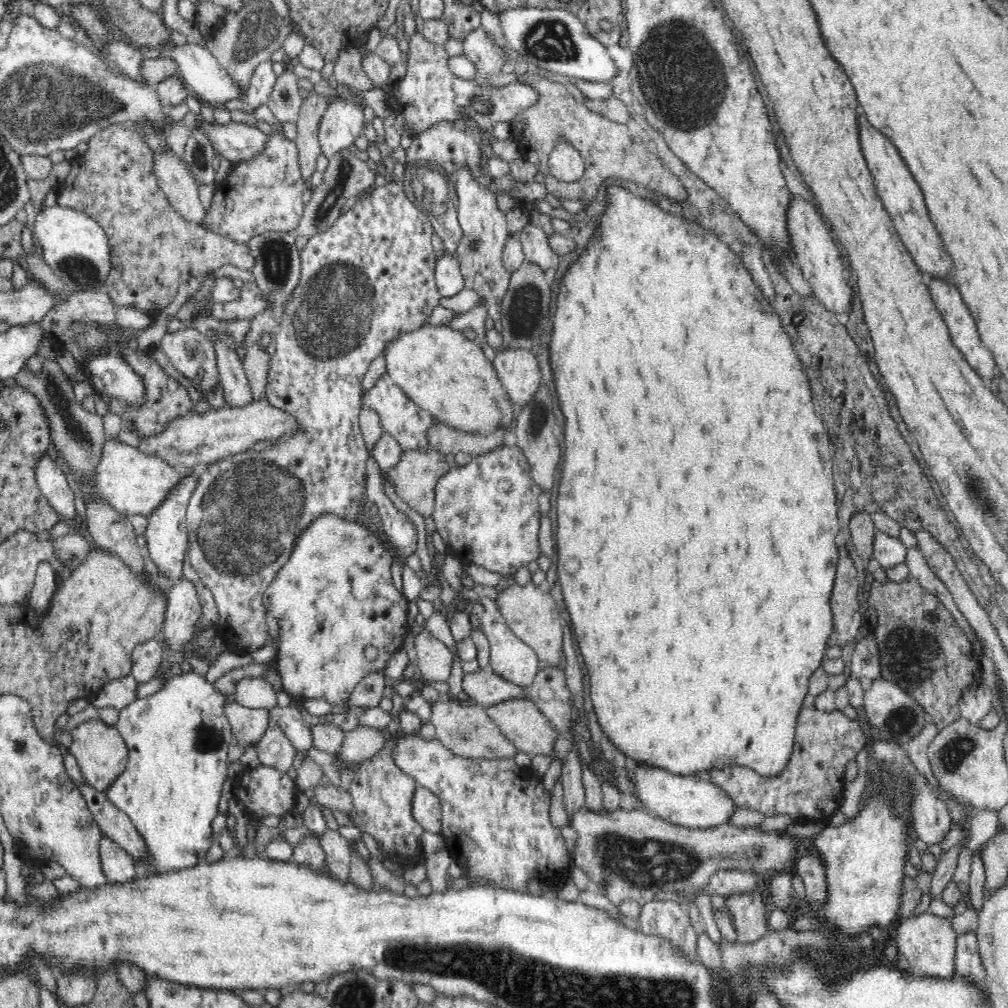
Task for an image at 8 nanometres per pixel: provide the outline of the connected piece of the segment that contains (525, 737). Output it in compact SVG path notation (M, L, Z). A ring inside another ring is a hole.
M530 698L505 700L486 707L485 712L502 732L504 738L512 742L522 756L551 756L554 759L554 742L558 740L558 735L550 725L550 719L546 719L546 716L538 711Z

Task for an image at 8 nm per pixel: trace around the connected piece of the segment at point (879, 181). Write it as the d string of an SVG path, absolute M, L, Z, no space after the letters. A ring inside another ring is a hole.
M857 106L857 130L860 136L859 146L863 158L867 162L867 168L871 172L875 190L882 201L883 207L887 210L887 214L890 215L902 243L908 249L922 274L926 272L924 276L932 278L932 272L934 272L934 277L938 277L938 272L942 272L942 278L938 279L946 280L948 270L950 270L950 256L946 256L944 244L942 244L938 232L934 230L934 224L928 218L928 210L924 206L922 190L918 188L916 180L912 178L908 166L900 158L896 146L868 122L868 118L866 118L860 106Z

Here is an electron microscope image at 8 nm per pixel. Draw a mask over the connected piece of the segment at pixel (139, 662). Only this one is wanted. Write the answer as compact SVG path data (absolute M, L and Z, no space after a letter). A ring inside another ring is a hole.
M159 637L147 640L138 646L131 654L131 675L137 682L148 682L156 675L156 670L162 662L163 645Z

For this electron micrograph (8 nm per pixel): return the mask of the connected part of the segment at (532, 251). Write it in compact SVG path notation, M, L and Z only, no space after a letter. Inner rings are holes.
M530 221L523 228L518 238L524 250L525 262L538 266L544 273L546 270L550 270L550 268L556 271L560 264L560 258L558 254L550 248L547 242L548 239L546 233Z

